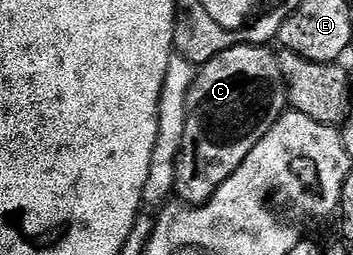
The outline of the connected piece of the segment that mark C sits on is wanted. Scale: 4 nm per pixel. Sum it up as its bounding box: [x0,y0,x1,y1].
[174,45,290,205]

